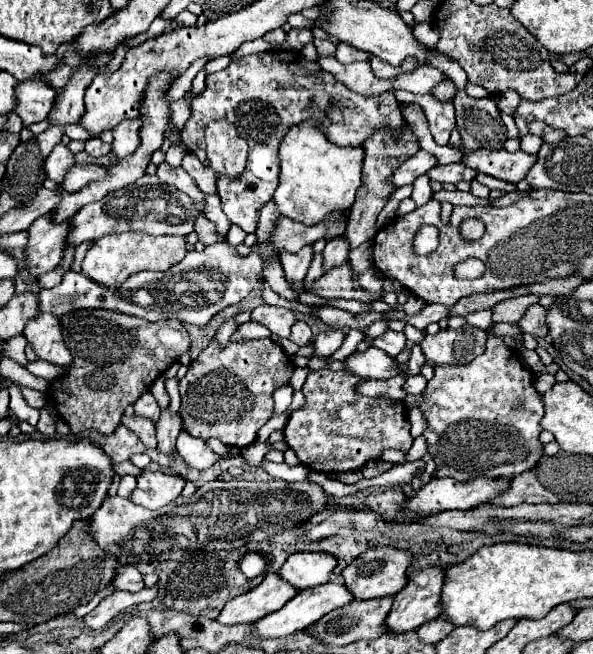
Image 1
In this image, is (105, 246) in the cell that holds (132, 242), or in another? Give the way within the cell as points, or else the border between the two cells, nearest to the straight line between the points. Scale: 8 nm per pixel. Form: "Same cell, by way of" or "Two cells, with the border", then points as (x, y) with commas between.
Same cell, by way of (118, 244)

